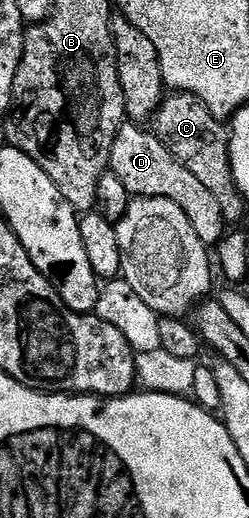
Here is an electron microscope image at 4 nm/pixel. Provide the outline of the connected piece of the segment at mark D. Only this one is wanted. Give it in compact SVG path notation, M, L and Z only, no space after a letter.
M126 122L116 131L110 171L122 178L122 186L126 186L129 197L166 198L182 206L186 218L190 218L190 226L194 226L194 234L202 238L205 246L216 246L226 235L226 221L214 194L210 194L210 190L206 190L206 186L202 186L170 150L166 150L155 131L145 128L136 122Z

